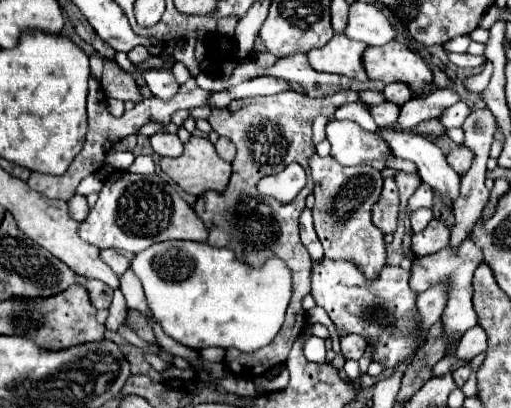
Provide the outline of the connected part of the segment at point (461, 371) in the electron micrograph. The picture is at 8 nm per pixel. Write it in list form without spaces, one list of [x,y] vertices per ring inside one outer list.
[[[467,361],[467,365],[463,365],[463,367],[459,367],[459,369],[453,371],[453,379],[455,379],[455,383],[461,387],[461,385],[469,379],[471,373],[473,373],[473,365],[471,365],[471,361]]]

